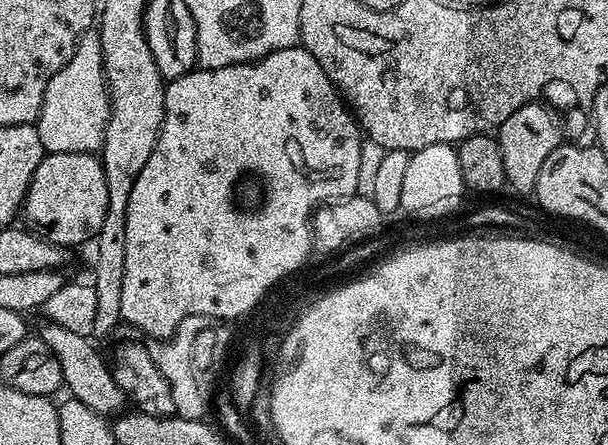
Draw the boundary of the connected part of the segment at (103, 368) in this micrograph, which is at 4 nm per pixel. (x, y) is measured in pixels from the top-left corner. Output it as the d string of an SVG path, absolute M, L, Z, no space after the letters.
M49 323L43 324L43 326L42 330L37 330L36 335L44 343L48 343L48 347L56 355L56 359L60 359L60 371L62 372L62 384L65 392L70 392L67 394L73 400L84 403L84 407L92 407L92 411L96 411L101 417L110 419L115 415L121 414L127 408L128 398L122 392L122 388L119 387L118 378L112 372L108 361L108 366L106 366L105 359L98 354L97 347L93 345L95 342L90 337L76 335L76 331L68 331L68 327L60 327L59 325L51 325Z

